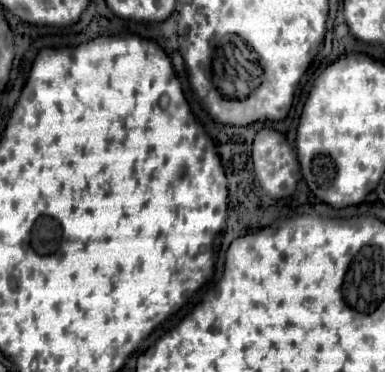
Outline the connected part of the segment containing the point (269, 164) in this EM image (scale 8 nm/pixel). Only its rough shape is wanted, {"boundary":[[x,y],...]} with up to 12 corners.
{"boundary":[[258,130],[256,178],[268,196],[284,198],[300,166],[282,132]]}

